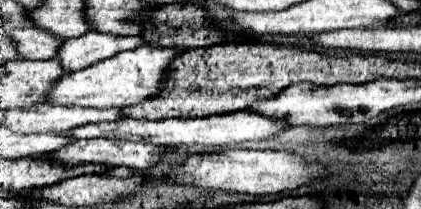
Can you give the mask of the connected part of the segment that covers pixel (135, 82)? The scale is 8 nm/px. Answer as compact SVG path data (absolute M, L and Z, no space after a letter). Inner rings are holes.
M137 47L135 51L121 51L111 59L103 59L103 63L93 63L83 71L71 71L59 77L51 91L47 91L45 103L49 105L63 105L63 107L93 107L93 109L107 109L107 107L127 107L135 105L151 95L157 95L161 89L161 77L167 71L171 59L177 55L175 49L161 49L161 47Z

